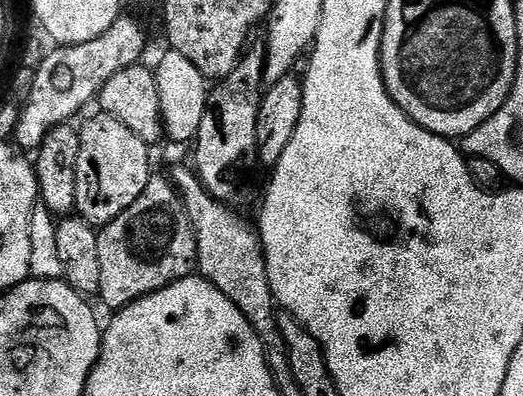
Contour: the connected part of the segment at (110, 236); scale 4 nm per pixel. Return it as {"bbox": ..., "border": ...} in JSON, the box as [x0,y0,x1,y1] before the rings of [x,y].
{"bbox":[96,175,198,310],"border":[[[151,175],[148,186],[144,186],[144,194],[140,194],[140,198],[136,198],[136,202],[132,202],[132,206],[128,206],[128,210],[124,210],[124,214],[120,214],[112,222],[101,225],[98,241],[100,242],[100,290],[96,294],[97,299],[102,299],[104,303],[110,307],[110,310],[126,308],[132,302],[136,302],[140,298],[150,296],[153,292],[159,292],[164,286],[168,286],[172,282],[184,279],[185,276],[191,275],[195,271],[198,262],[198,247],[196,246],[196,234],[192,222],[188,218],[186,208],[182,205],[182,198],[178,194],[178,189],[170,183],[165,175]]]}

